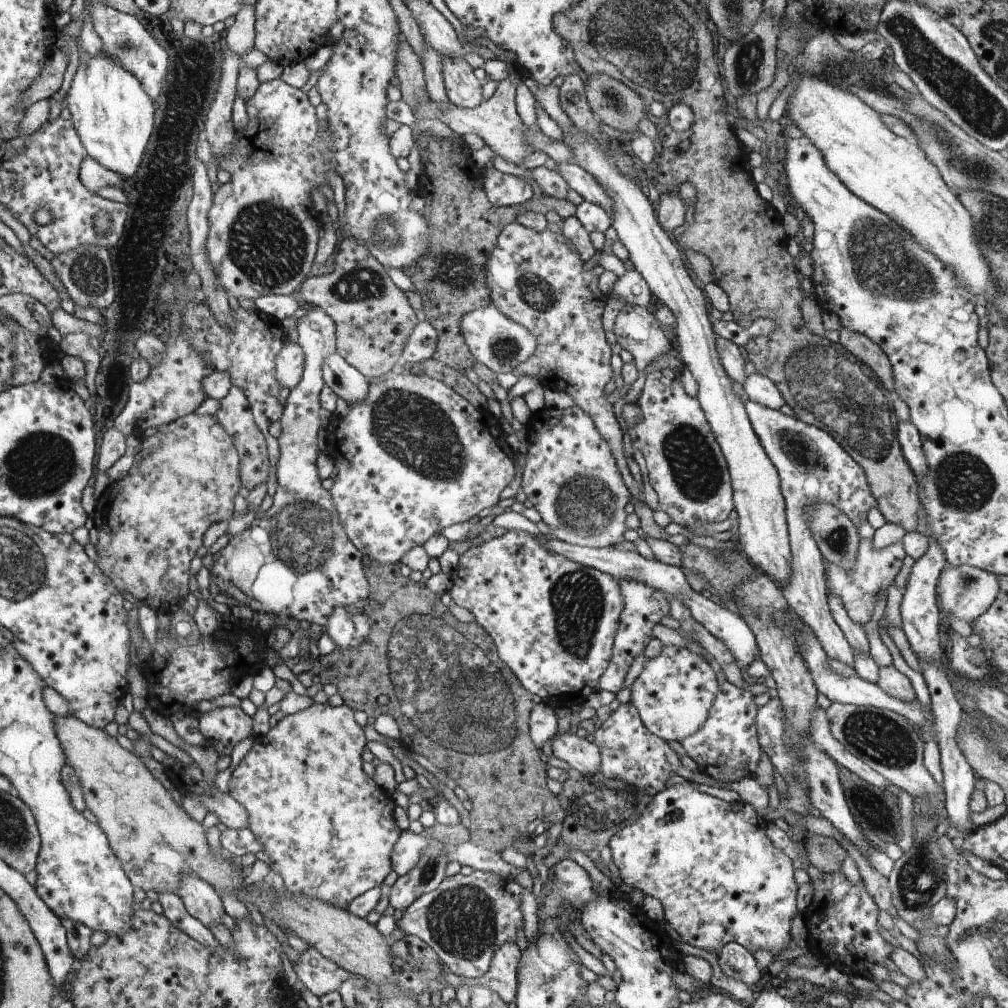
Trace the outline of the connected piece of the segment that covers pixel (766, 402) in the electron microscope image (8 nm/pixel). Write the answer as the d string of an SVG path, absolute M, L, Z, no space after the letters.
M758 372L748 375L743 382L743 387L749 399L762 406L779 410L785 404L781 387L766 375Z

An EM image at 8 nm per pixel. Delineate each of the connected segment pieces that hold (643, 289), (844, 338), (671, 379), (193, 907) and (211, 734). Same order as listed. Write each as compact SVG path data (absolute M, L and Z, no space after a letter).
M628 266L625 275L618 277L612 286L609 297L624 299L627 304L651 306L653 292L644 277L633 267Z
M841 327L839 330L839 342L856 358L872 369L884 386L892 392L893 390L893 369L889 363L889 358L883 350L874 344L864 333L852 332L850 328Z
M664 368L648 373L638 406L642 410L641 421L629 430L633 446L641 450L648 469L648 480L658 495L658 510L672 517L673 522L684 527L692 526L694 520L720 522L732 512L732 476L721 445L713 433L712 424L701 406L700 399L691 397L684 388L680 372Z
M186 874L181 878L176 894L183 900L187 911L204 926L222 923L222 914L226 912L220 892L206 881L194 874Z
M238 705L217 707L202 713L199 718L199 729L205 744L212 746L220 756L230 756L242 740L254 736L252 726L252 717Z

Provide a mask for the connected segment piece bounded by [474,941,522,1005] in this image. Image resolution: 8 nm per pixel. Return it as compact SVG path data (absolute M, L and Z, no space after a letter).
M505 942L496 950L496 956L494 956L488 972L484 976L478 977L474 982L483 984L490 990L497 992L507 1005L509 1002L514 1002L521 953L516 943Z

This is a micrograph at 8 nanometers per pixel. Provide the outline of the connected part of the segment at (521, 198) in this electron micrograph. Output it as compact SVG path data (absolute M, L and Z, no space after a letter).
M485 167L485 187L489 201L497 207L522 205L532 199L532 186L515 175L507 175L491 167Z

